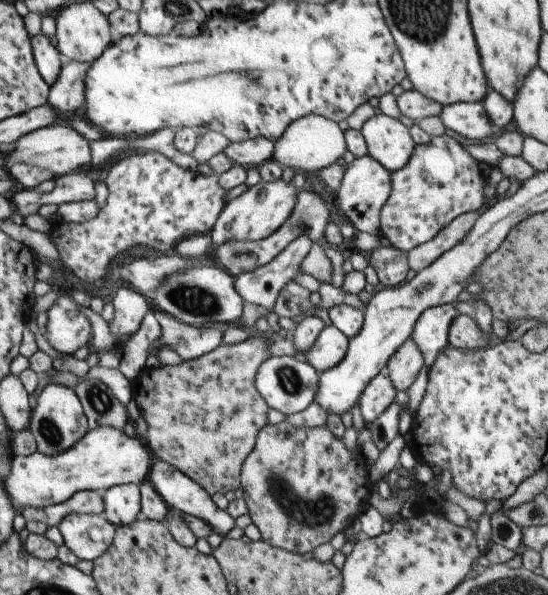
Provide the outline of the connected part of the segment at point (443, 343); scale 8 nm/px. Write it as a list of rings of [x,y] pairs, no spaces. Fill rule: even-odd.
[[[454,303],[425,310],[413,331],[411,338],[420,346],[420,351],[423,351],[428,368],[435,364],[441,351],[448,346],[449,325],[459,314]]]

